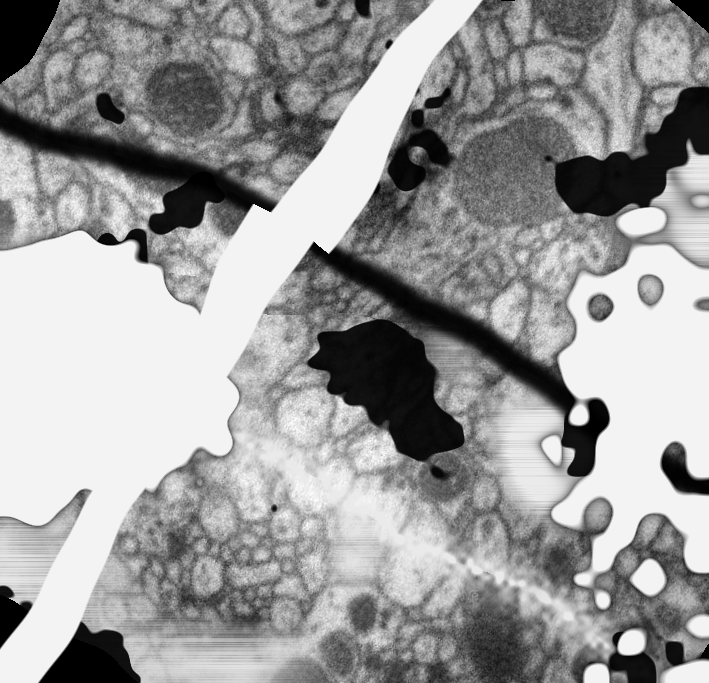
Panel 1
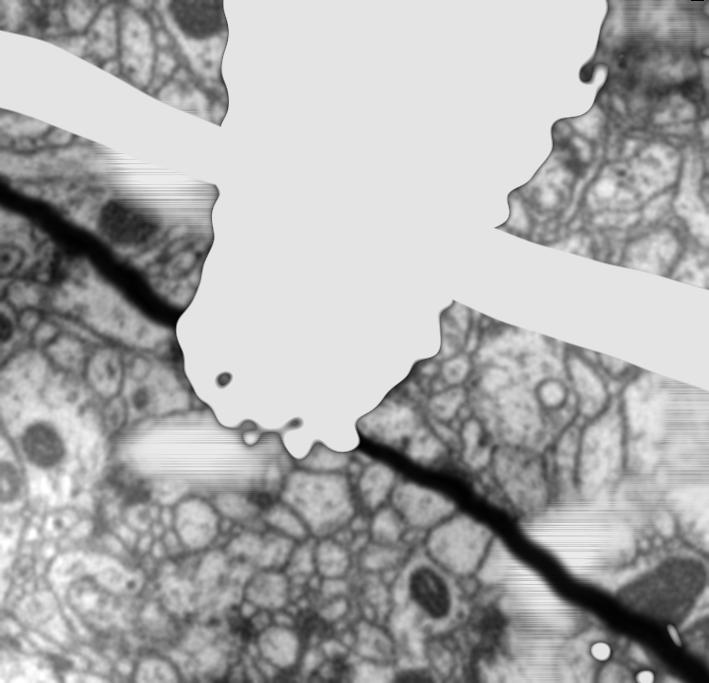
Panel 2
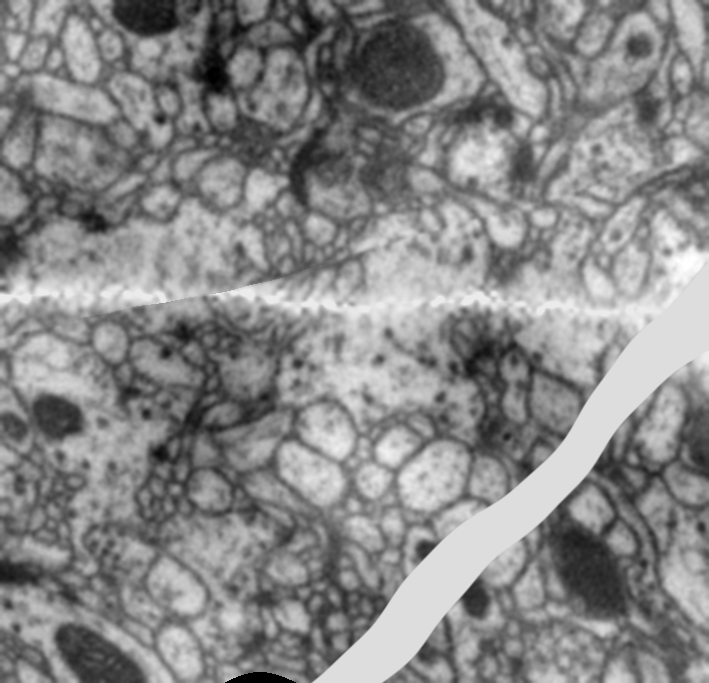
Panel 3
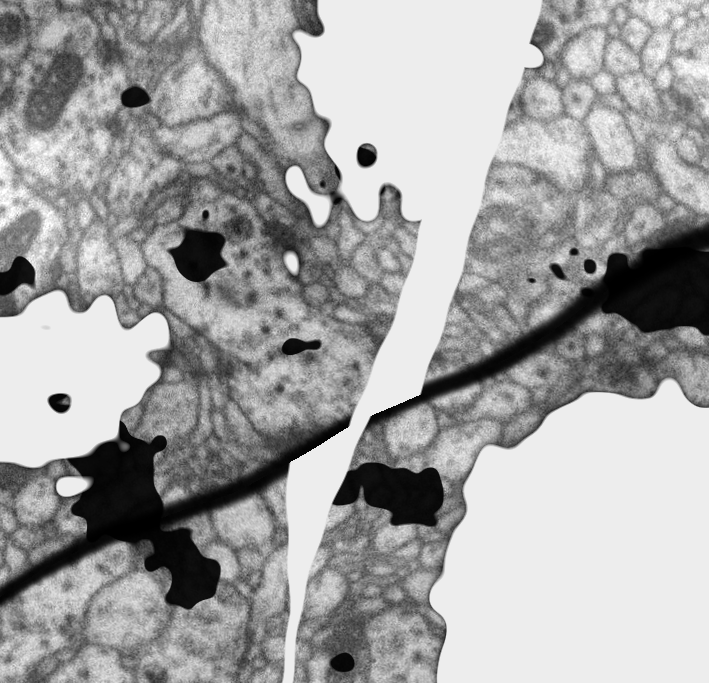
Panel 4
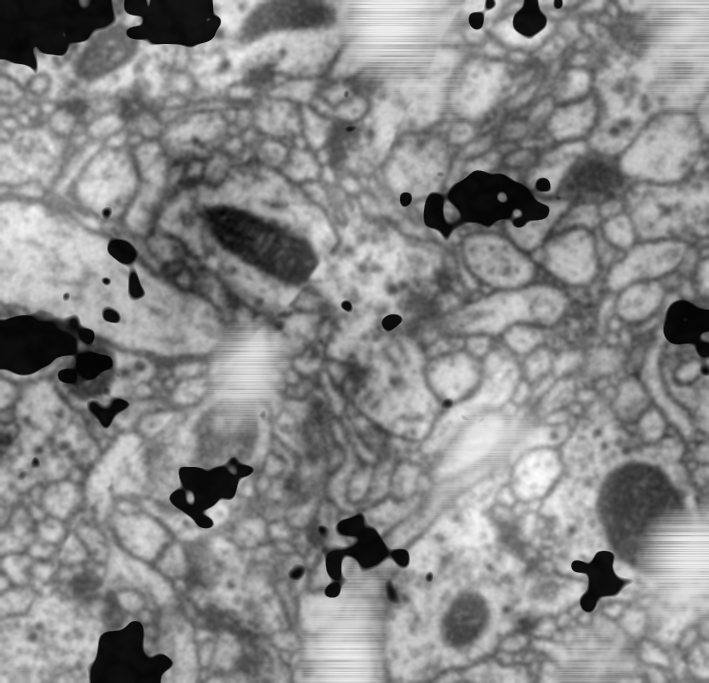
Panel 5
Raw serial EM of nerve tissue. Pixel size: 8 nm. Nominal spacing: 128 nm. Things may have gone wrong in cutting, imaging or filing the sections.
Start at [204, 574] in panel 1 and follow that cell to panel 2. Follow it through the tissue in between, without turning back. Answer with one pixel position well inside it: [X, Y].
[282, 646]

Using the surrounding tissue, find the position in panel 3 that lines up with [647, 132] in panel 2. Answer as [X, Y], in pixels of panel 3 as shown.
[602, 127]

